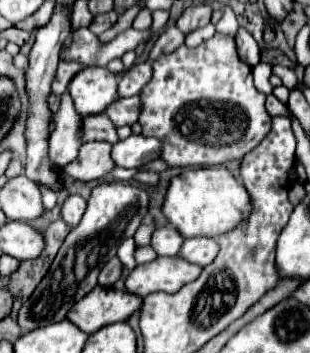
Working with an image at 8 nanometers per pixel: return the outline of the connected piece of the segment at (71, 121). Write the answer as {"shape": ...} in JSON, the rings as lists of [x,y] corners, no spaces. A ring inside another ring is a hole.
{"shape":[[[63,94],[59,100],[59,110],[55,112],[55,130],[51,132],[49,140],[49,156],[53,164],[61,170],[69,162],[73,162],[79,154],[79,148],[83,144],[81,140],[81,128],[83,128],[83,116],[75,110],[75,104],[69,94]]]}

